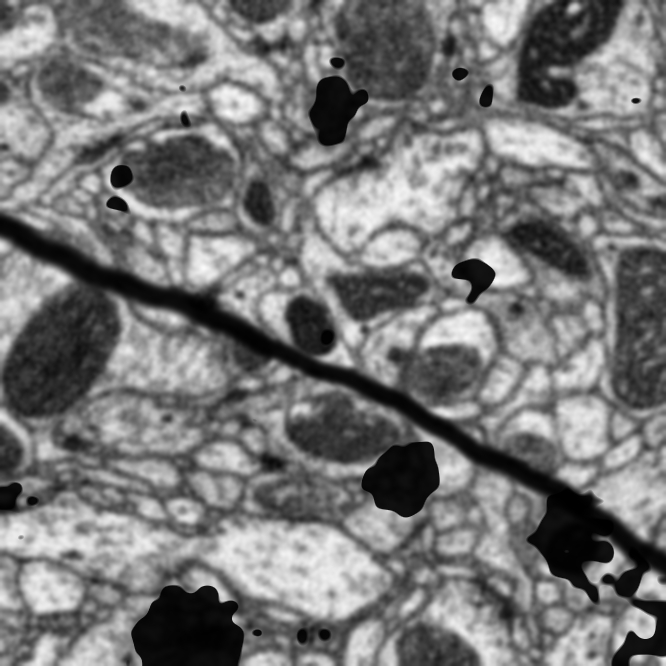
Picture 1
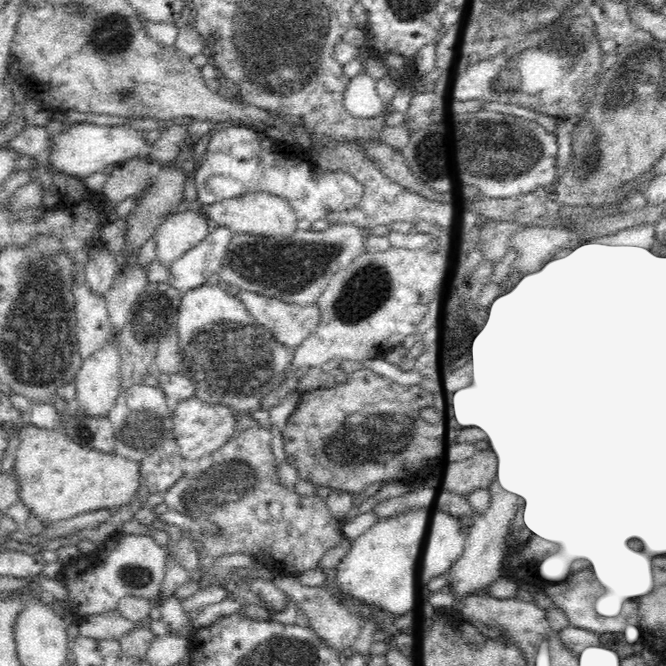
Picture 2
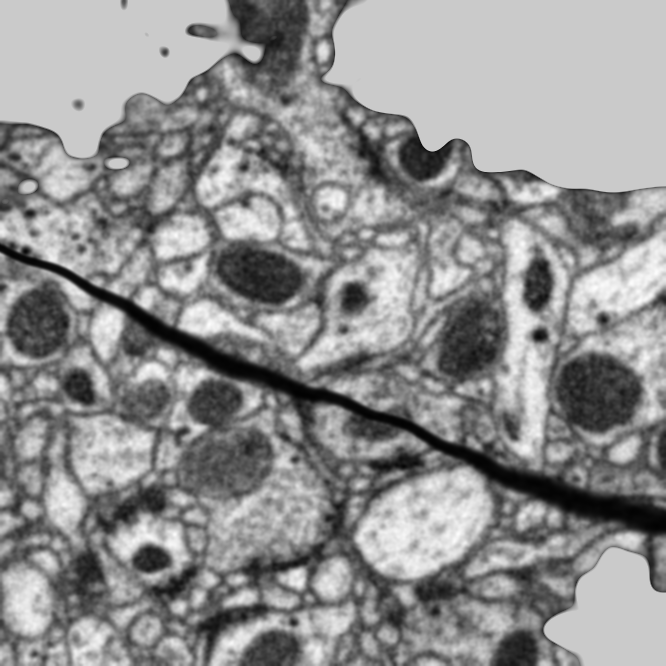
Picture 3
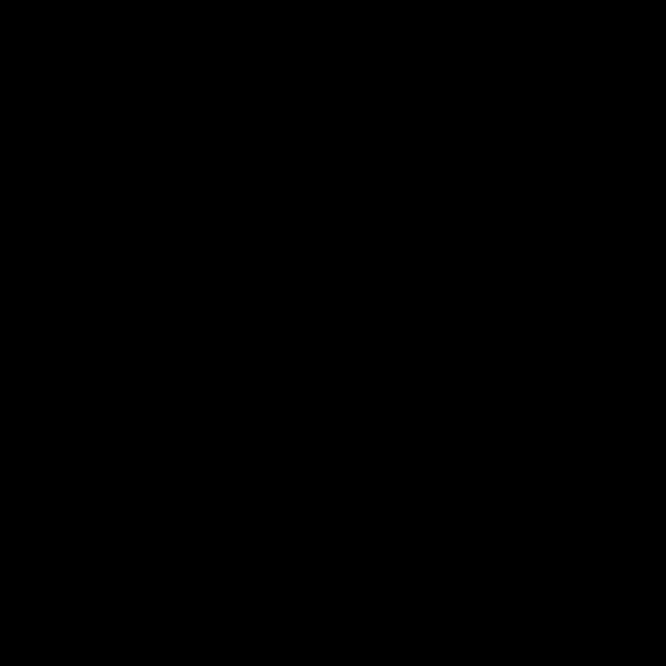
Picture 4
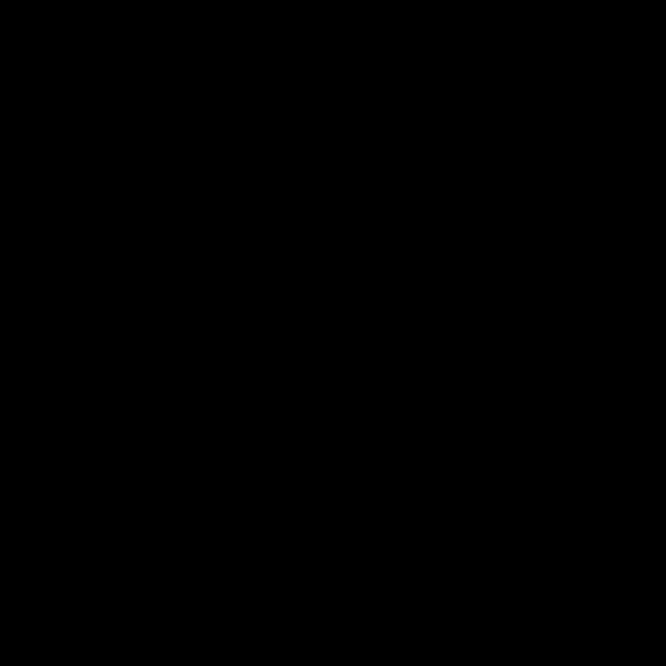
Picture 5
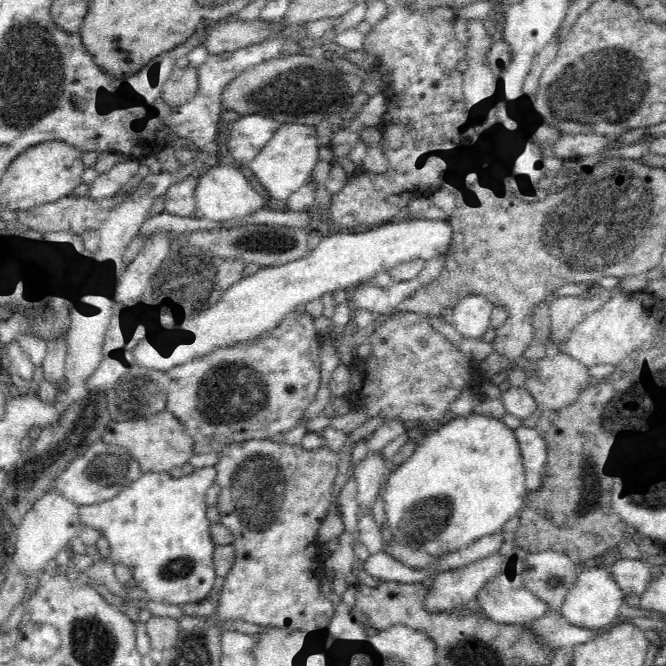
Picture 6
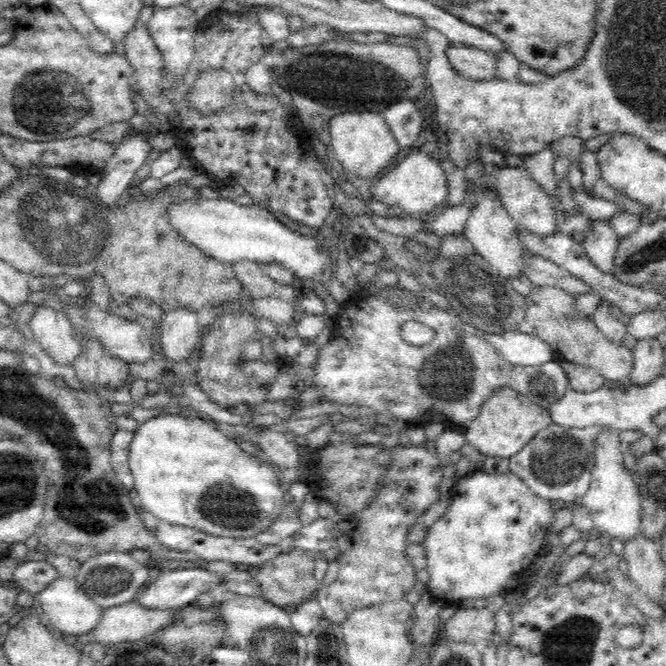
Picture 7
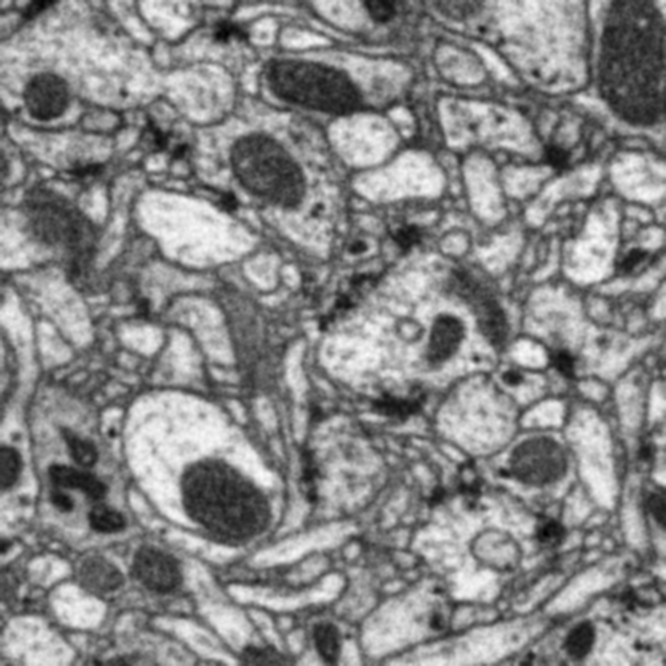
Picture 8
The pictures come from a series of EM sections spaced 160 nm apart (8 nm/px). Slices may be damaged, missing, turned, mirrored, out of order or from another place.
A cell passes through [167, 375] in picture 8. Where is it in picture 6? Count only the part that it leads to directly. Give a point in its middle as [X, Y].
[472, 316]

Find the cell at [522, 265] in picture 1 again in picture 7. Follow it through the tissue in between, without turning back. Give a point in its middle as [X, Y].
[416, 186]

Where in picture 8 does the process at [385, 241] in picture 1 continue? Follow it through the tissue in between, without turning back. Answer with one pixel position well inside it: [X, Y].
[366, 139]

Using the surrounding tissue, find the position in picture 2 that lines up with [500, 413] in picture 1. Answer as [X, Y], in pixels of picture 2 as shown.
[164, 397]

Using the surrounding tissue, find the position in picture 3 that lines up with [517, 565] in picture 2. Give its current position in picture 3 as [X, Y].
[539, 542]

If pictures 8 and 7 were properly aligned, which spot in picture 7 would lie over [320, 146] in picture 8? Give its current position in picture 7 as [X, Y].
[314, 136]

